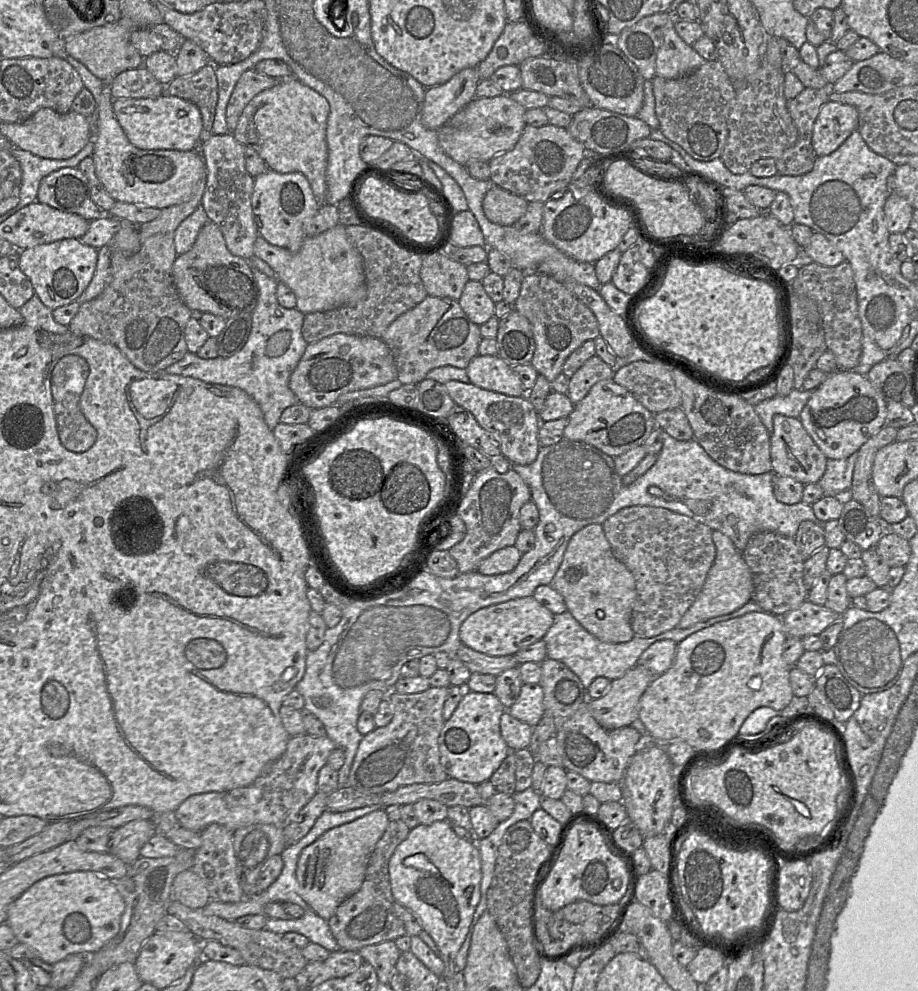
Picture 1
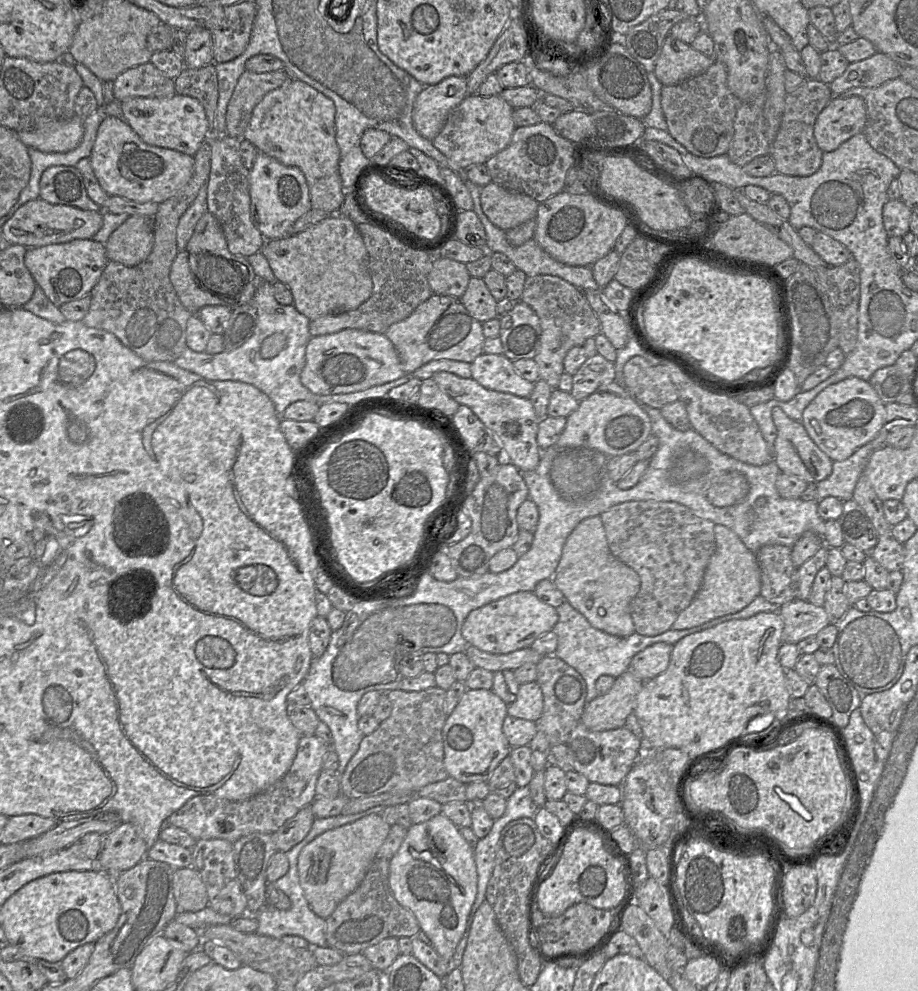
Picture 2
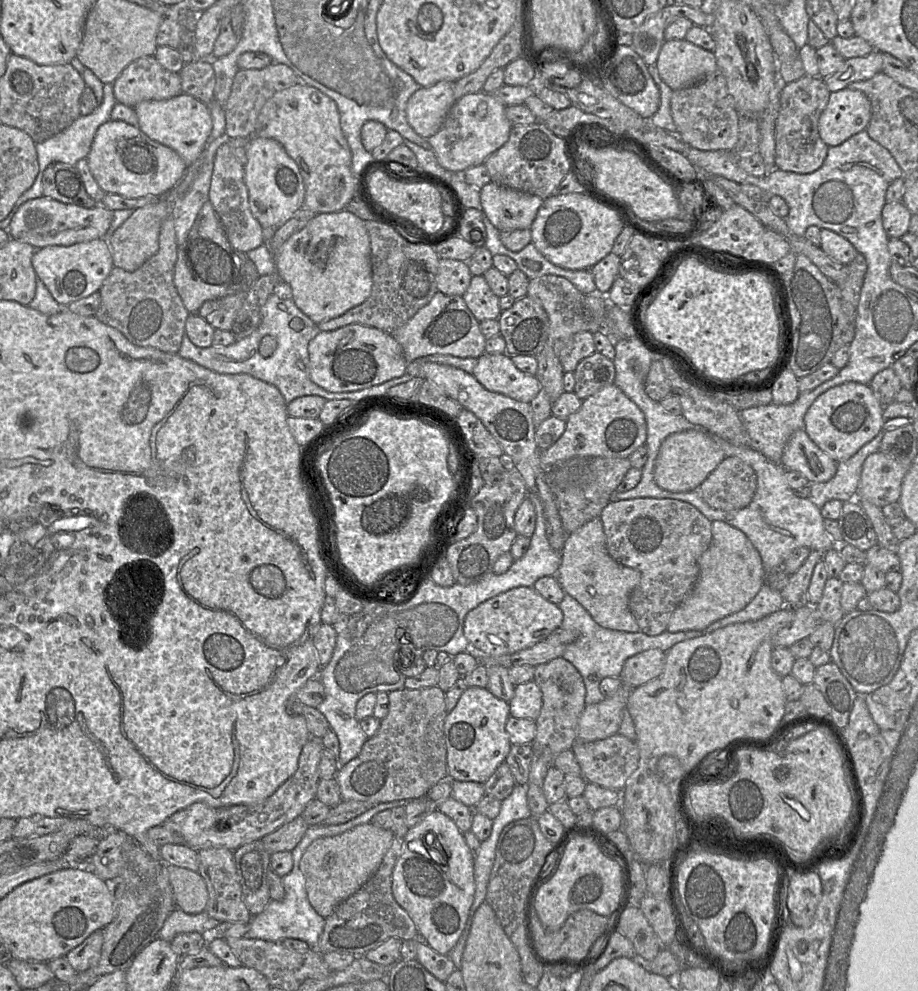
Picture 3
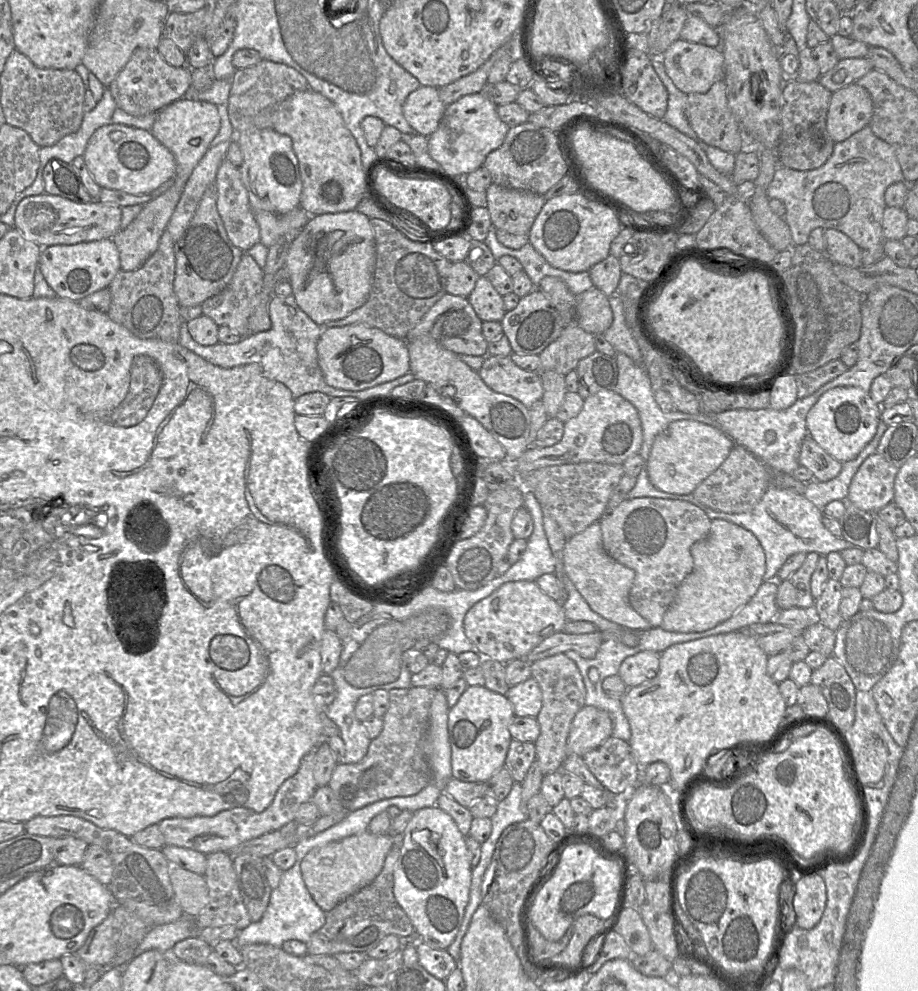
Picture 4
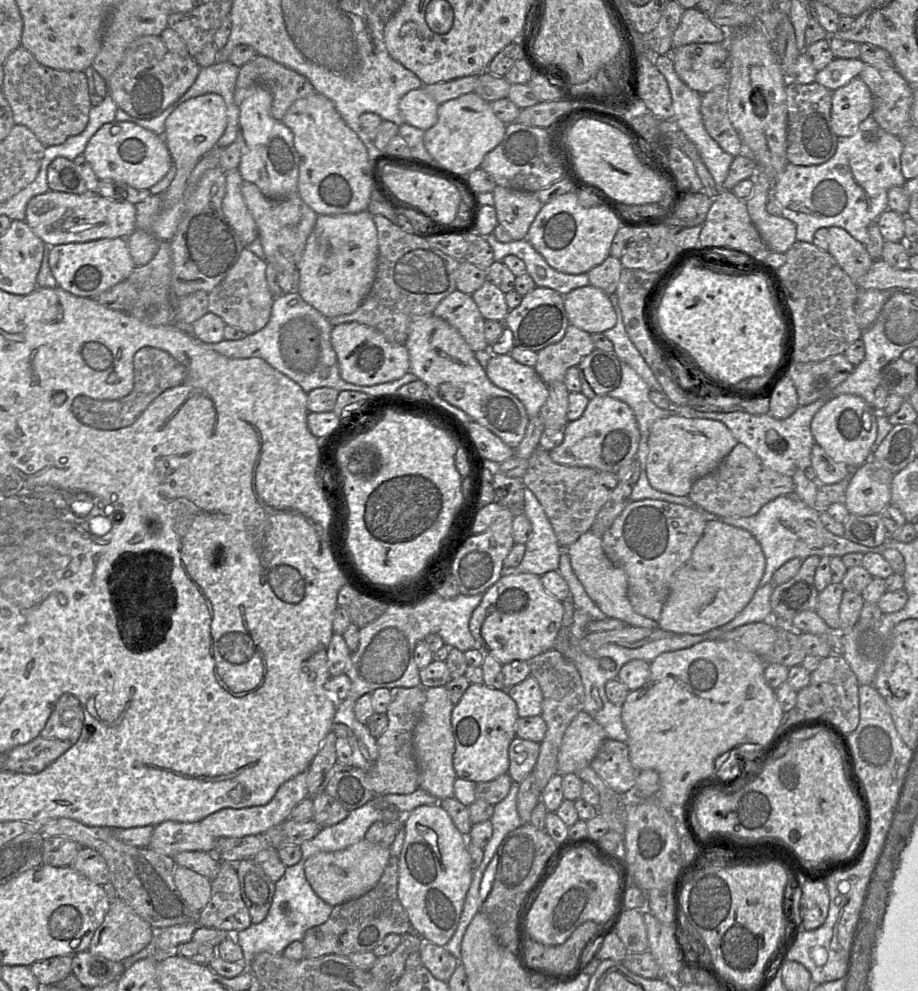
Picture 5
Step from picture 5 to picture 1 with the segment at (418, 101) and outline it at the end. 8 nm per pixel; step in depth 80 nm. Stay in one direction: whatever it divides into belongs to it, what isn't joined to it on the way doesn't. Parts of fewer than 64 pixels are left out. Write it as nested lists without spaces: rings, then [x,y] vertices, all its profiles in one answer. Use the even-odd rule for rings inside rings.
[[[465,68],[446,83],[426,89],[422,123],[438,131],[451,117],[476,97],[480,79],[476,68]]]

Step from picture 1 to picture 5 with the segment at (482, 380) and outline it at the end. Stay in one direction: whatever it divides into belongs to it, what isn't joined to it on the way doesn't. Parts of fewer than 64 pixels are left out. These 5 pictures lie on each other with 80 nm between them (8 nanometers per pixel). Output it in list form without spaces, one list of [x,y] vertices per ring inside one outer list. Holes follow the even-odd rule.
[[[504,354],[492,355],[484,369],[495,386],[510,392],[521,401],[529,419],[539,415],[549,391],[548,385],[534,367],[520,364],[509,354]]]

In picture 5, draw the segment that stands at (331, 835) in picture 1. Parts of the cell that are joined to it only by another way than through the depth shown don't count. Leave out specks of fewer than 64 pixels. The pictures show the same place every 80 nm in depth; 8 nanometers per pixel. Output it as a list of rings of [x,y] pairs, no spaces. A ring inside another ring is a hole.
[[[363,839],[344,850],[313,854],[304,864],[305,877],[316,895],[335,907],[372,890],[383,875],[390,857],[390,848]]]

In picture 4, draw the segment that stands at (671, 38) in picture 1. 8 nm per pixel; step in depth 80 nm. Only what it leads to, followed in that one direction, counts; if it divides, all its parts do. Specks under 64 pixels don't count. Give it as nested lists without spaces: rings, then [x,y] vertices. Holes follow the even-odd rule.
[[[678,39],[663,53],[663,63],[675,86],[686,94],[706,93],[715,82],[724,80],[724,55],[720,48]]]

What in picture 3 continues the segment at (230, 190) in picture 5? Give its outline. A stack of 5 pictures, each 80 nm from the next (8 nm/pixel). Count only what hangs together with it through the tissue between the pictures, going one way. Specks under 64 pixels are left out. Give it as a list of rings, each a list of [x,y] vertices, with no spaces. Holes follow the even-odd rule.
[[[229,142],[222,144],[215,154],[208,201],[213,205],[234,250],[247,253],[265,243],[263,228],[250,210],[248,189],[244,182],[244,166],[233,154]]]

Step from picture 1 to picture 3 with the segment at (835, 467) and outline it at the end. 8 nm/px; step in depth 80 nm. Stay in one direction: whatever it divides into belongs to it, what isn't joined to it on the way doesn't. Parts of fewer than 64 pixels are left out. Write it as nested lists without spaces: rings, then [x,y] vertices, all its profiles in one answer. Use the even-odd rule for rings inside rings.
[[[881,430],[874,439],[866,443],[848,460],[838,462],[835,475],[826,482],[810,483],[810,499],[821,508],[829,500],[847,502],[857,499],[862,466],[866,458],[879,450],[885,430]]]

